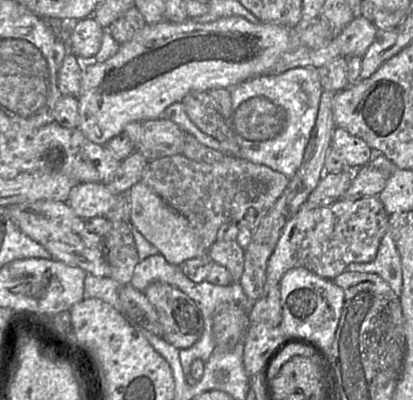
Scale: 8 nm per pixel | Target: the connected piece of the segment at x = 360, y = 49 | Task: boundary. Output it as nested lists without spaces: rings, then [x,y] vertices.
[[[364,16],[355,17],[336,36],[341,56],[363,57],[374,41],[377,32],[378,29],[375,25]]]

